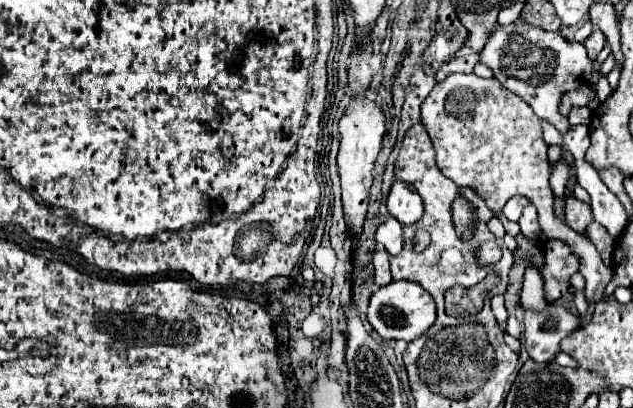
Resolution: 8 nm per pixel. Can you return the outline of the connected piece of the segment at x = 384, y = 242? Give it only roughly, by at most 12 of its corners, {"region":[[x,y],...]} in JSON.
{"region":[[388,217],[374,239],[390,255],[402,251],[402,225]]}

